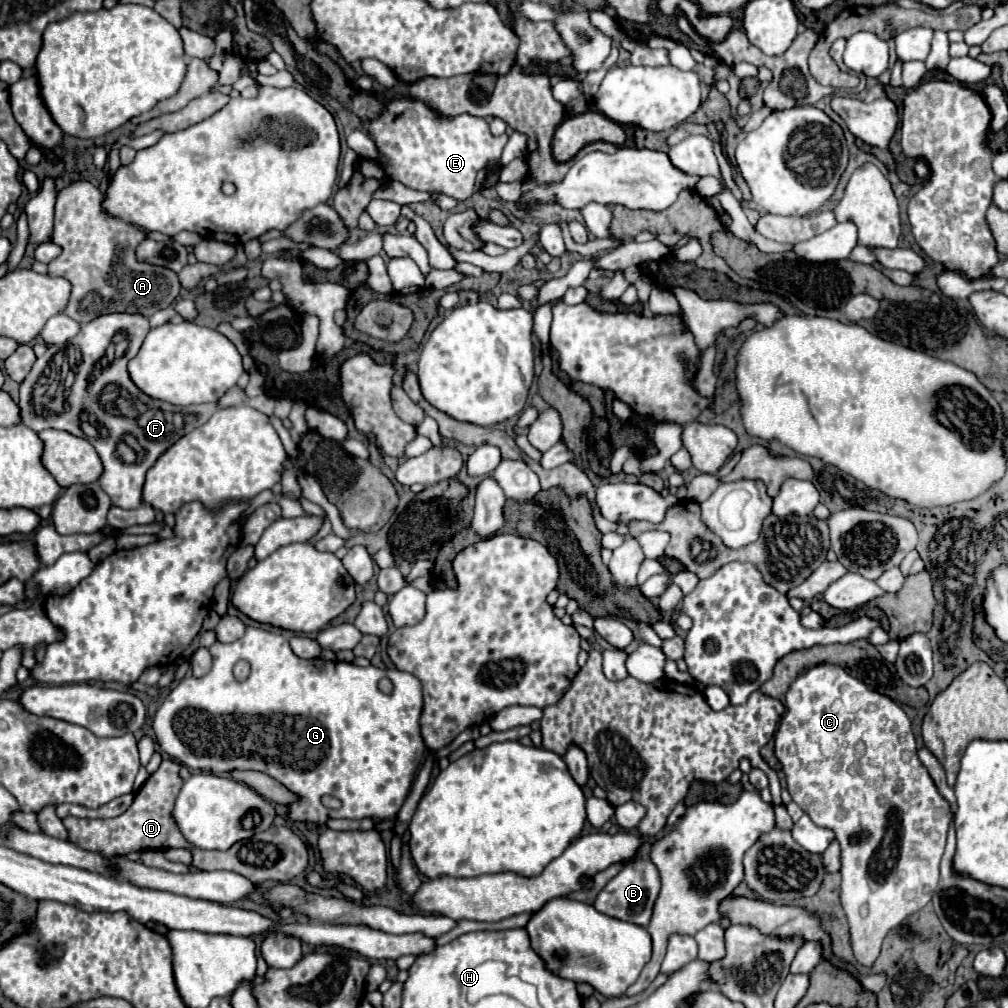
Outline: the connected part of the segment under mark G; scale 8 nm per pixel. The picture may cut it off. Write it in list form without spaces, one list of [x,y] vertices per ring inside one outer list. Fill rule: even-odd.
[[[246,628],[246,634],[232,642],[232,644],[222,644],[222,642],[216,642],[212,648],[210,648],[210,654],[212,654],[212,660],[214,660],[214,666],[212,670],[202,676],[202,678],[194,678],[194,676],[186,676],[184,680],[180,680],[180,684],[170,692],[170,696],[164,700],[164,704],[158,708],[156,716],[154,716],[154,734],[156,734],[156,742],[160,744],[160,750],[166,752],[170,758],[178,760],[180,764],[188,766],[190,770],[202,770],[202,772],[212,772],[212,774],[222,774],[222,772],[230,772],[232,768],[238,768],[238,770],[260,770],[260,772],[266,772],[268,776],[272,776],[274,780],[278,780],[280,784],[284,784],[294,796],[296,800],[292,804],[288,804],[288,818],[290,820],[298,820],[298,822],[318,822],[318,824],[324,824],[328,818],[372,818],[372,820],[384,820],[384,818],[394,818],[400,810],[400,806],[404,804],[406,796],[408,796],[408,788],[412,784],[412,776],[416,772],[416,768],[424,762],[426,758],[426,746],[422,742],[422,736],[420,736],[420,712],[422,712],[422,692],[420,692],[420,682],[416,680],[416,676],[408,674],[408,672],[402,672],[402,670],[388,670],[388,678],[392,680],[394,684],[394,694],[386,696],[378,690],[378,682],[386,676],[384,670],[376,668],[376,666],[368,666],[368,668],[360,668],[360,666],[354,666],[350,662],[340,662],[340,660],[324,660],[324,658],[312,658],[312,660],[304,660],[304,658],[298,658],[290,646],[288,646],[288,640],[282,636],[282,634],[274,634],[274,632],[268,632],[264,628]],[[238,660],[246,660],[250,662],[250,676],[244,680],[244,682],[238,682],[232,674],[232,668]],[[324,794],[330,794],[330,796],[336,796],[340,802],[342,802],[342,808],[338,810],[330,810],[326,808],[320,798]]]

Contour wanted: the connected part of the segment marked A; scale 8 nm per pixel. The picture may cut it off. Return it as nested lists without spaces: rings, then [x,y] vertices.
[[[76,180],[58,192],[52,242],[62,248],[62,254],[48,264],[48,274],[62,276],[72,284],[64,312],[80,324],[106,312],[130,312],[150,318],[178,298],[178,274],[136,260],[136,248],[148,234],[118,218],[104,216],[100,204],[102,192],[88,180]]]

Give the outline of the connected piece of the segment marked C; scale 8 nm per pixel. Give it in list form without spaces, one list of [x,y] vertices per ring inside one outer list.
[[[836,664],[814,666],[814,668],[806,670],[804,674],[800,674],[790,684],[790,688],[786,692],[786,712],[784,712],[782,720],[780,720],[780,726],[778,726],[776,734],[774,734],[774,754],[780,760],[782,770],[786,774],[786,786],[788,786],[788,792],[790,792],[792,800],[812,818],[814,824],[830,828],[836,834],[836,840],[840,842],[840,860],[842,860],[842,868],[840,868],[840,874],[842,874],[840,902],[842,902],[842,908],[844,908],[848,924],[850,924],[854,956],[864,968],[872,968],[872,964],[876,962],[876,958],[880,954],[882,940],[886,938],[886,934],[892,928],[896,928],[898,924],[902,924],[910,914],[918,912],[920,908],[924,908],[932,900],[932,892],[936,890],[936,884],[938,884],[938,866],[940,866],[940,860],[942,860],[942,854],[944,854],[948,828],[950,828],[950,824],[954,820],[950,804],[940,796],[934,780],[928,774],[928,770],[918,760],[916,740],[914,740],[914,734],[912,734],[912,728],[910,728],[910,718],[906,716],[906,712],[896,702],[892,702],[890,698],[886,698],[886,696],[878,694],[876,690],[868,688],[864,682],[856,680],[842,666],[836,666]]]

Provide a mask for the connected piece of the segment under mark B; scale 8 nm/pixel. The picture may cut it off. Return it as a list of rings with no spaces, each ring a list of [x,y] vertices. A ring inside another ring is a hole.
[[[640,858],[628,866],[624,866],[598,894],[594,908],[602,914],[608,914],[612,918],[618,920],[626,920],[638,926],[648,926],[650,918],[652,918],[652,908],[654,902],[658,898],[658,890],[660,890],[660,876],[656,866],[650,862],[650,858]]]

